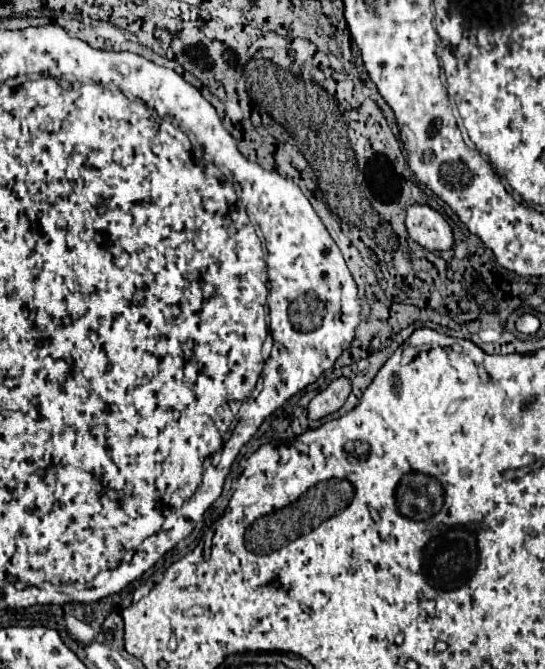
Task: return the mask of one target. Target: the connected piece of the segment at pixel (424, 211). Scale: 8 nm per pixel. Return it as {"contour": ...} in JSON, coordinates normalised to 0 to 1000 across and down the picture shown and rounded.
{"contour":[[[754,306],[747,312],[747,345],[758,360],[791,375],[817,375],[831,369],[831,348],[824,333],[783,306]]]}

